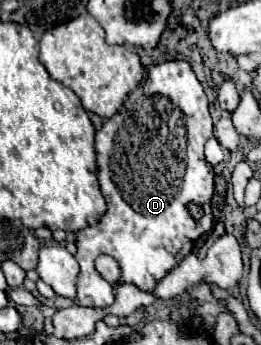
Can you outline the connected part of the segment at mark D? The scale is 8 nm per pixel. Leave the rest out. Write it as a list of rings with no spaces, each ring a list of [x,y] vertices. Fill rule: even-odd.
[[[162,62],[148,70],[146,80],[128,96],[124,106],[134,106],[134,114],[120,110],[108,118],[102,130],[96,132],[96,158],[98,158],[98,182],[102,196],[106,198],[106,214],[96,226],[76,232],[76,260],[80,274],[76,282],[76,304],[104,308],[114,302],[112,286],[96,272],[94,260],[100,254],[108,254],[118,260],[124,282],[136,282],[144,292],[152,292],[156,284],[192,252],[194,240],[212,228],[210,200],[214,192],[212,166],[204,160],[204,144],[212,138],[212,118],[208,112],[208,98],[202,84],[192,72],[188,62]],[[188,204],[202,206],[202,218],[192,218]]]

